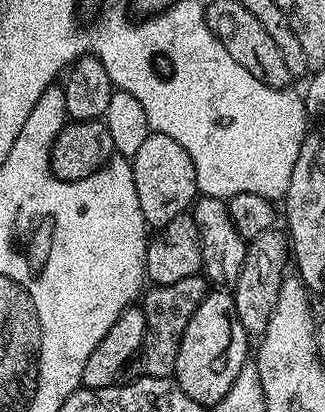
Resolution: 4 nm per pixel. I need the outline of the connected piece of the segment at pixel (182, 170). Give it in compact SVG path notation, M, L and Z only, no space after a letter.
M149 132L146 143L138 147L130 164L140 210L149 226L159 227L170 223L170 219L185 212L195 202L198 196L196 168L190 155L186 155L182 143L174 143L170 135Z

